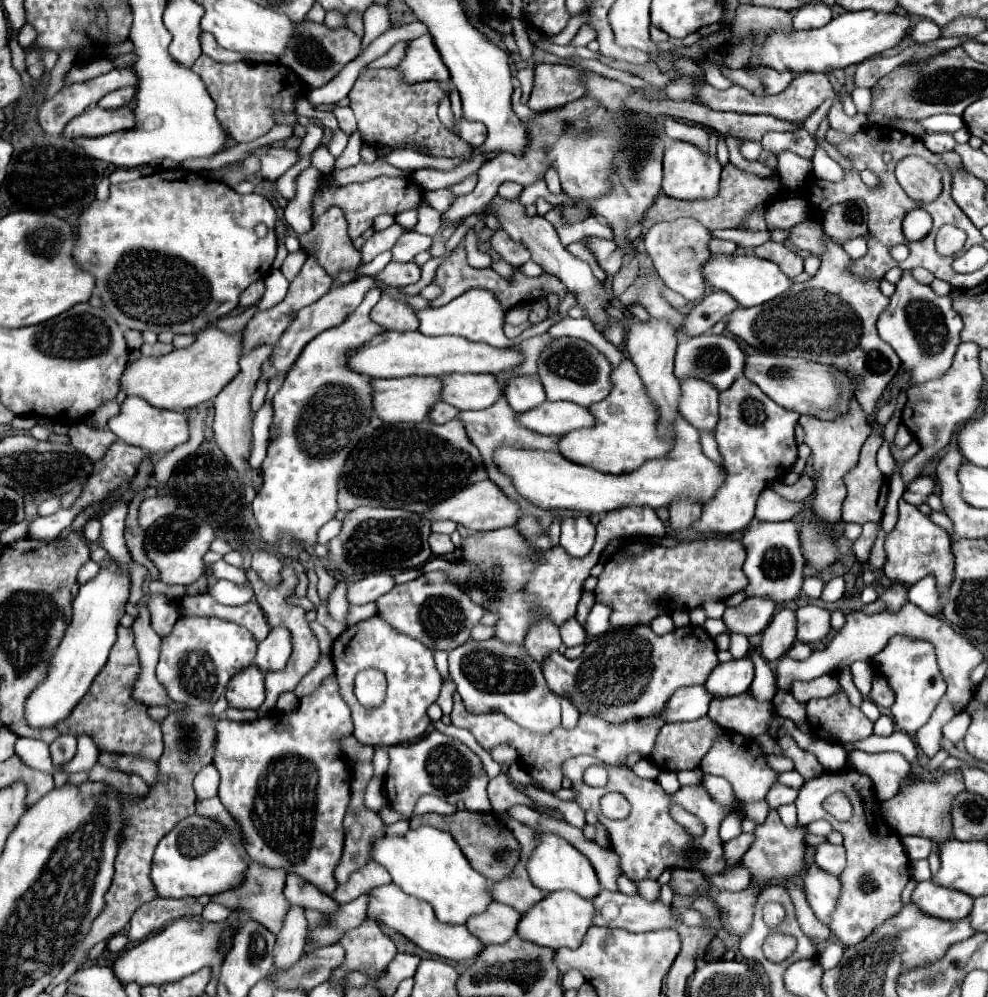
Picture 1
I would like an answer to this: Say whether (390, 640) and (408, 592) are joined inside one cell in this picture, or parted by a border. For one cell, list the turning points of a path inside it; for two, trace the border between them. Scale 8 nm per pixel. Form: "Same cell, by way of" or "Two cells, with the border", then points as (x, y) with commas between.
Two cells, with the border (377, 616), (384, 619), (395, 631), (420, 641), (425, 647), (432, 649), (434, 652)

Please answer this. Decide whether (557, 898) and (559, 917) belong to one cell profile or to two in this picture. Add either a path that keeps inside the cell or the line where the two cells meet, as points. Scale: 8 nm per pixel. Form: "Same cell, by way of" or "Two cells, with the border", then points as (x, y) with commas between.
Same cell, by way of (552, 909)

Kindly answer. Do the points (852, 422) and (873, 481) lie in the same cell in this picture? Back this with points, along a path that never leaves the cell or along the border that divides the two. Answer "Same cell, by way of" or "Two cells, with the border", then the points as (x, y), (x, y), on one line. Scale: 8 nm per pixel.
Two cells, with the border (842, 522), (842, 506), (846, 497), (844, 476), (858, 463), (861, 449), (872, 433), (872, 426)

